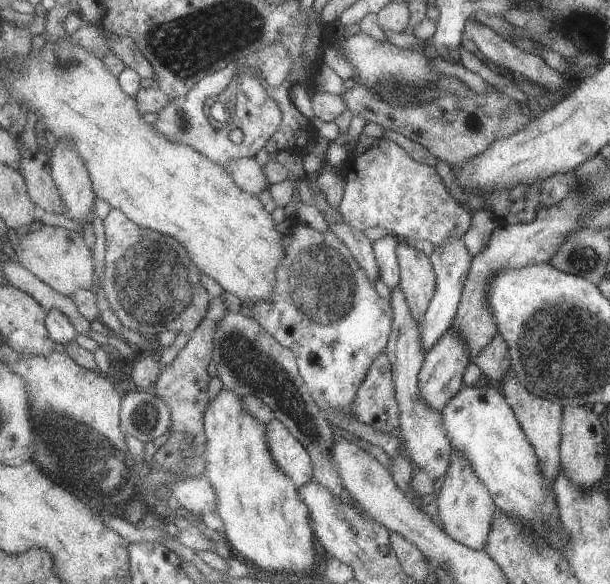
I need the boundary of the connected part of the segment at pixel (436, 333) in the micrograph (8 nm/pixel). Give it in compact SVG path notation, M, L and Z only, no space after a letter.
M447 239L445 243L434 247L429 255L437 275L437 286L429 308L426 310L422 322L418 324L422 347L426 352L441 338L446 330L454 326L454 318L462 299L462 288L467 280L473 260L463 239Z

